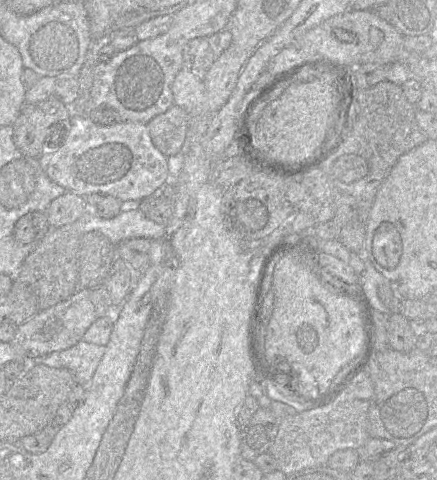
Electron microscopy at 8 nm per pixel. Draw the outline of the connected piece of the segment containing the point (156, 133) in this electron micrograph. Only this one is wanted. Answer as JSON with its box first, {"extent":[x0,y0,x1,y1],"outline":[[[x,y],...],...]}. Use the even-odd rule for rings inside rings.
{"extent":[147,104,189,157],"outline":[[[176,104],[147,123],[152,143],[166,157],[181,151],[188,127],[189,115]]]}

